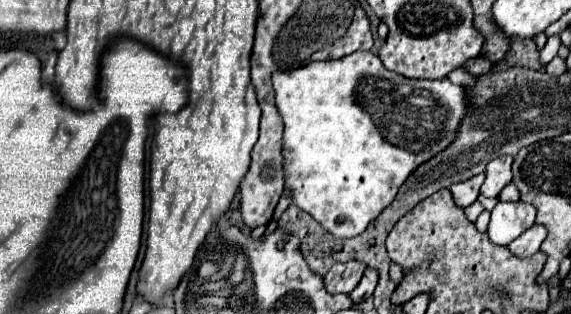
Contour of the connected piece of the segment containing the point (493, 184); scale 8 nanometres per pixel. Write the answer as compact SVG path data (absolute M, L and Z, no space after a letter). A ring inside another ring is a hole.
M500 157L486 167L486 181L482 185L484 197L498 197L498 193L512 181L512 157Z

